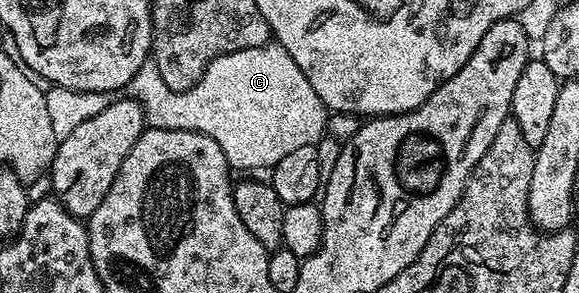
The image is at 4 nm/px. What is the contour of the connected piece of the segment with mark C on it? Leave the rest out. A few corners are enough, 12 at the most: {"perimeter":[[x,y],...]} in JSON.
{"perimeter":[[277,43],[188,91],[130,81],[149,128],[216,139],[234,171],[317,146],[326,105]]}

